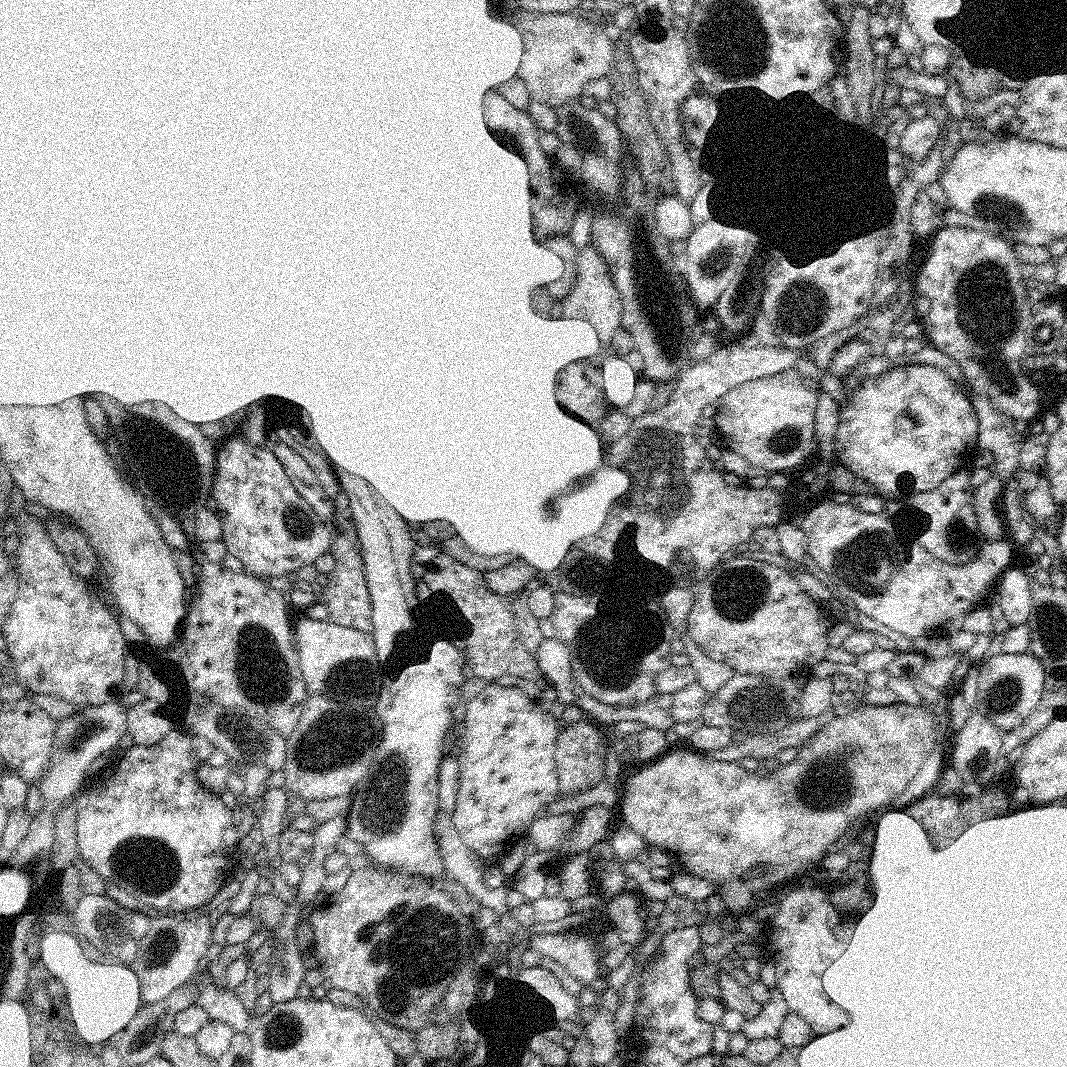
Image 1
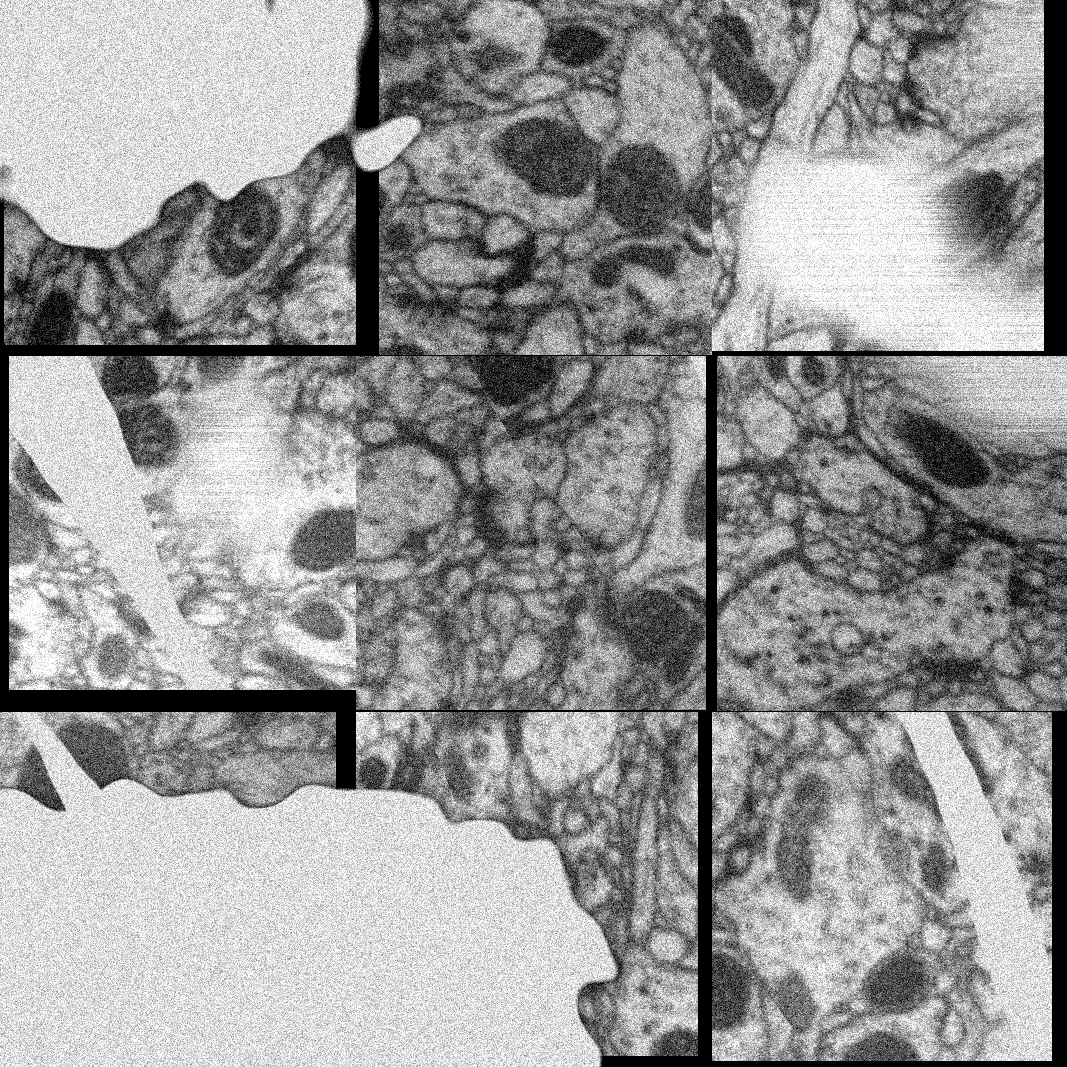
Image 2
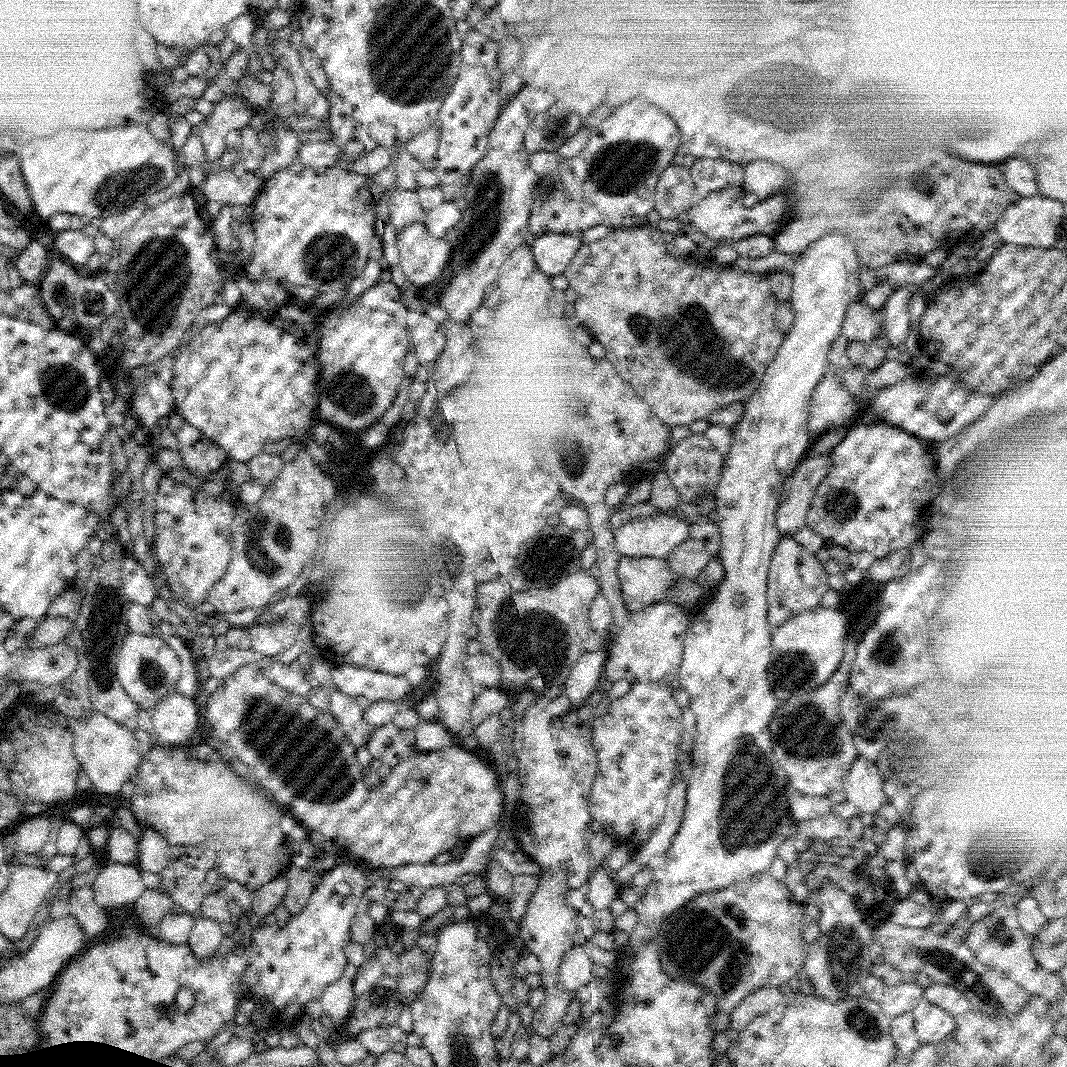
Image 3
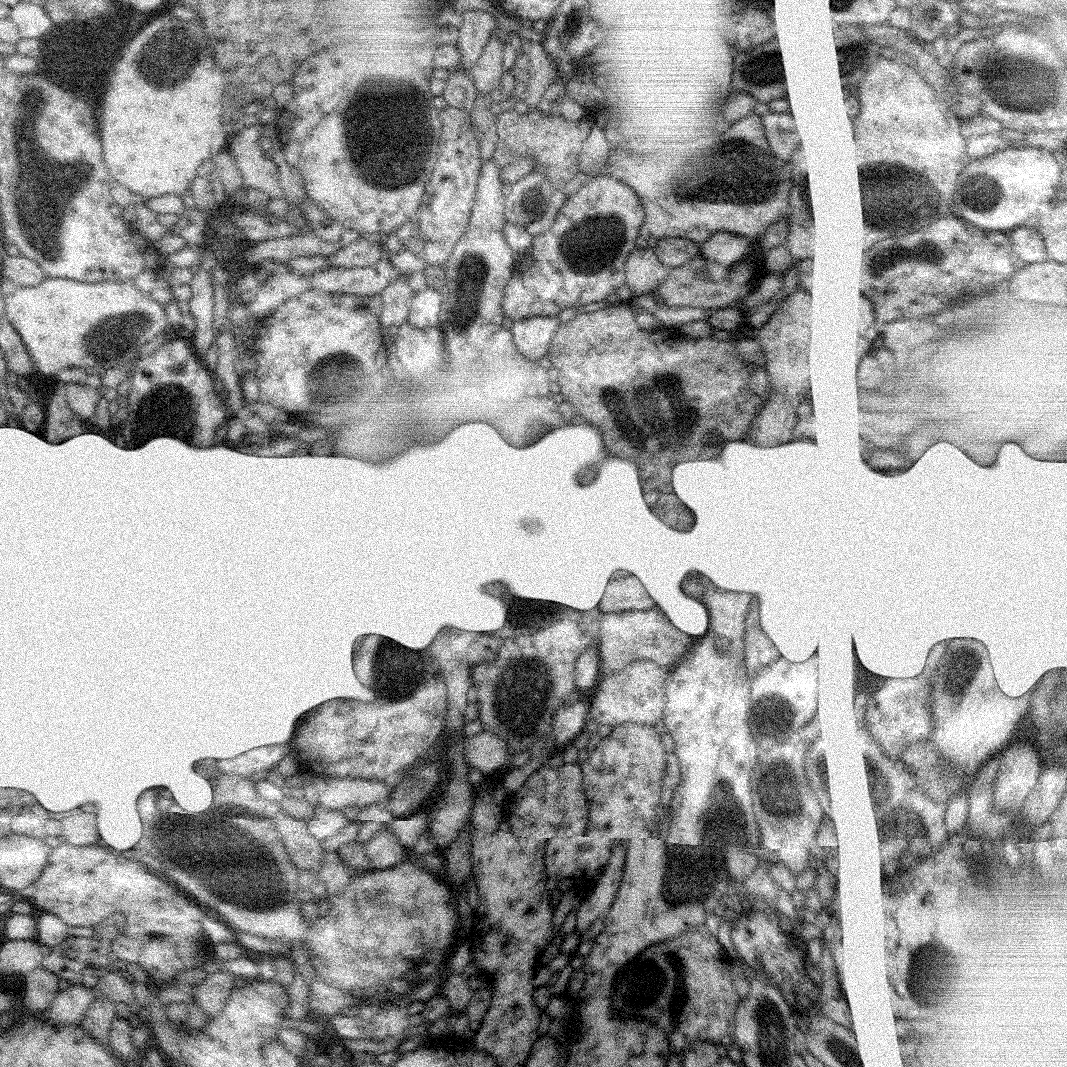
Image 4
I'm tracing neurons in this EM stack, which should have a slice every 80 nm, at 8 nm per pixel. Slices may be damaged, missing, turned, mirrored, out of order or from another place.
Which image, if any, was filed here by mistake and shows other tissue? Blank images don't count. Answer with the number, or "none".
none

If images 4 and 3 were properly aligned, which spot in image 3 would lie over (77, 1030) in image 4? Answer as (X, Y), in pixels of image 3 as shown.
(183, 958)

